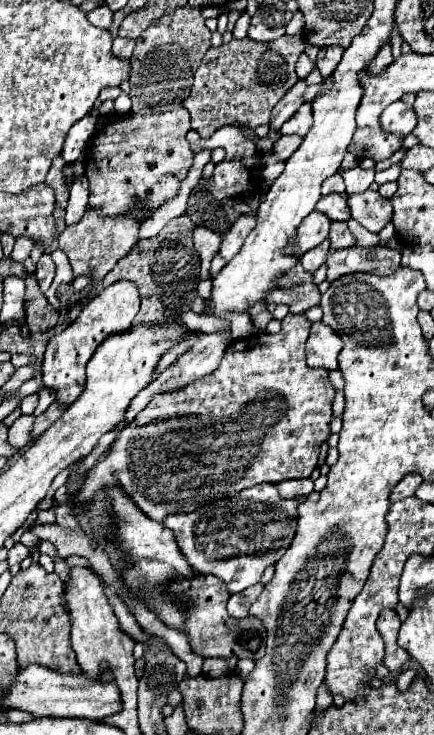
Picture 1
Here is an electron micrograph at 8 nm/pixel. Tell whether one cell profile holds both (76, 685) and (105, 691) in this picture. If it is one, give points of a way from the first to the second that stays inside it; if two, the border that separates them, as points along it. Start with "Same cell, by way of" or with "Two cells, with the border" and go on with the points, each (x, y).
Same cell, by way of (93, 693)

